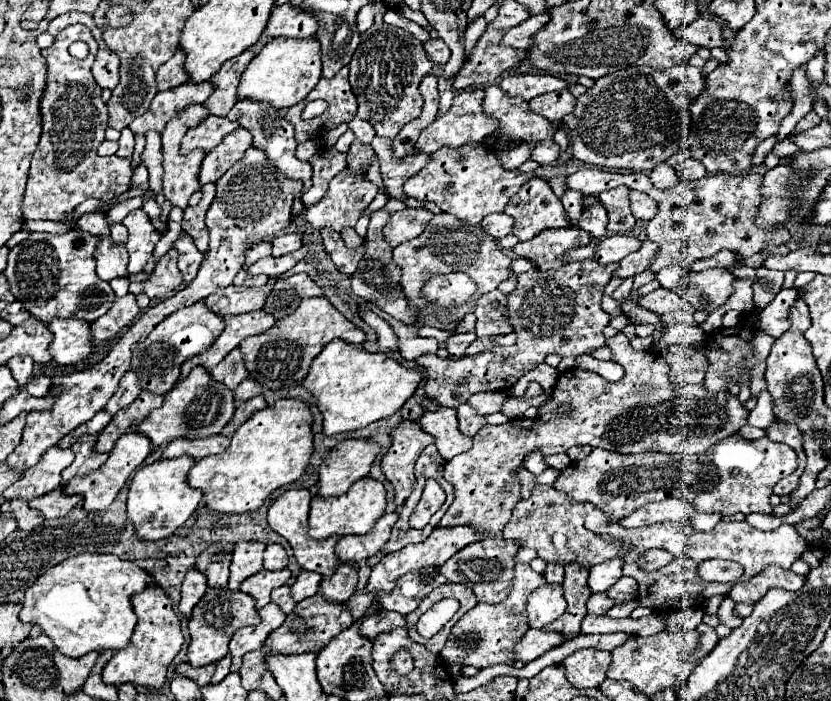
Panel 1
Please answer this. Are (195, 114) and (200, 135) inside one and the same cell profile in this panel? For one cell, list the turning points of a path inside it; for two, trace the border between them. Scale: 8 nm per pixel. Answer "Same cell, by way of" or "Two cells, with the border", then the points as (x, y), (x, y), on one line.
Two cells, with the border (182, 142), (183, 136), (191, 128), (201, 125), (201, 122), (204, 122), (206, 117), (210, 115)

